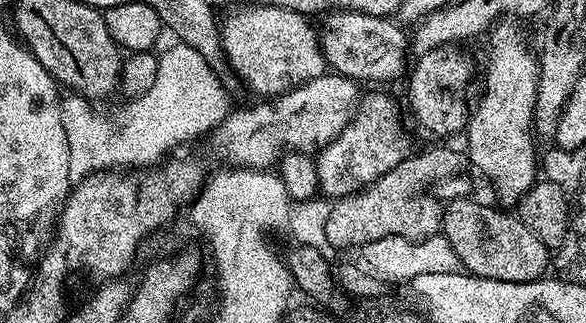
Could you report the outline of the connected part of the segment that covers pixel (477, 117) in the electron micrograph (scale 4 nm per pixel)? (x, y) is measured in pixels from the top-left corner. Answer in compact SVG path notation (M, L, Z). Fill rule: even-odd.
M502 20L488 31L489 55L485 58L485 91L482 92L469 122L467 118L467 129L464 131L465 138L469 141L468 165L470 162L483 177L493 181L493 186L497 189L496 201L505 208L516 207L539 178L539 150L537 154L533 147L539 58L535 50L529 47L524 32L517 26L520 25L516 21Z

